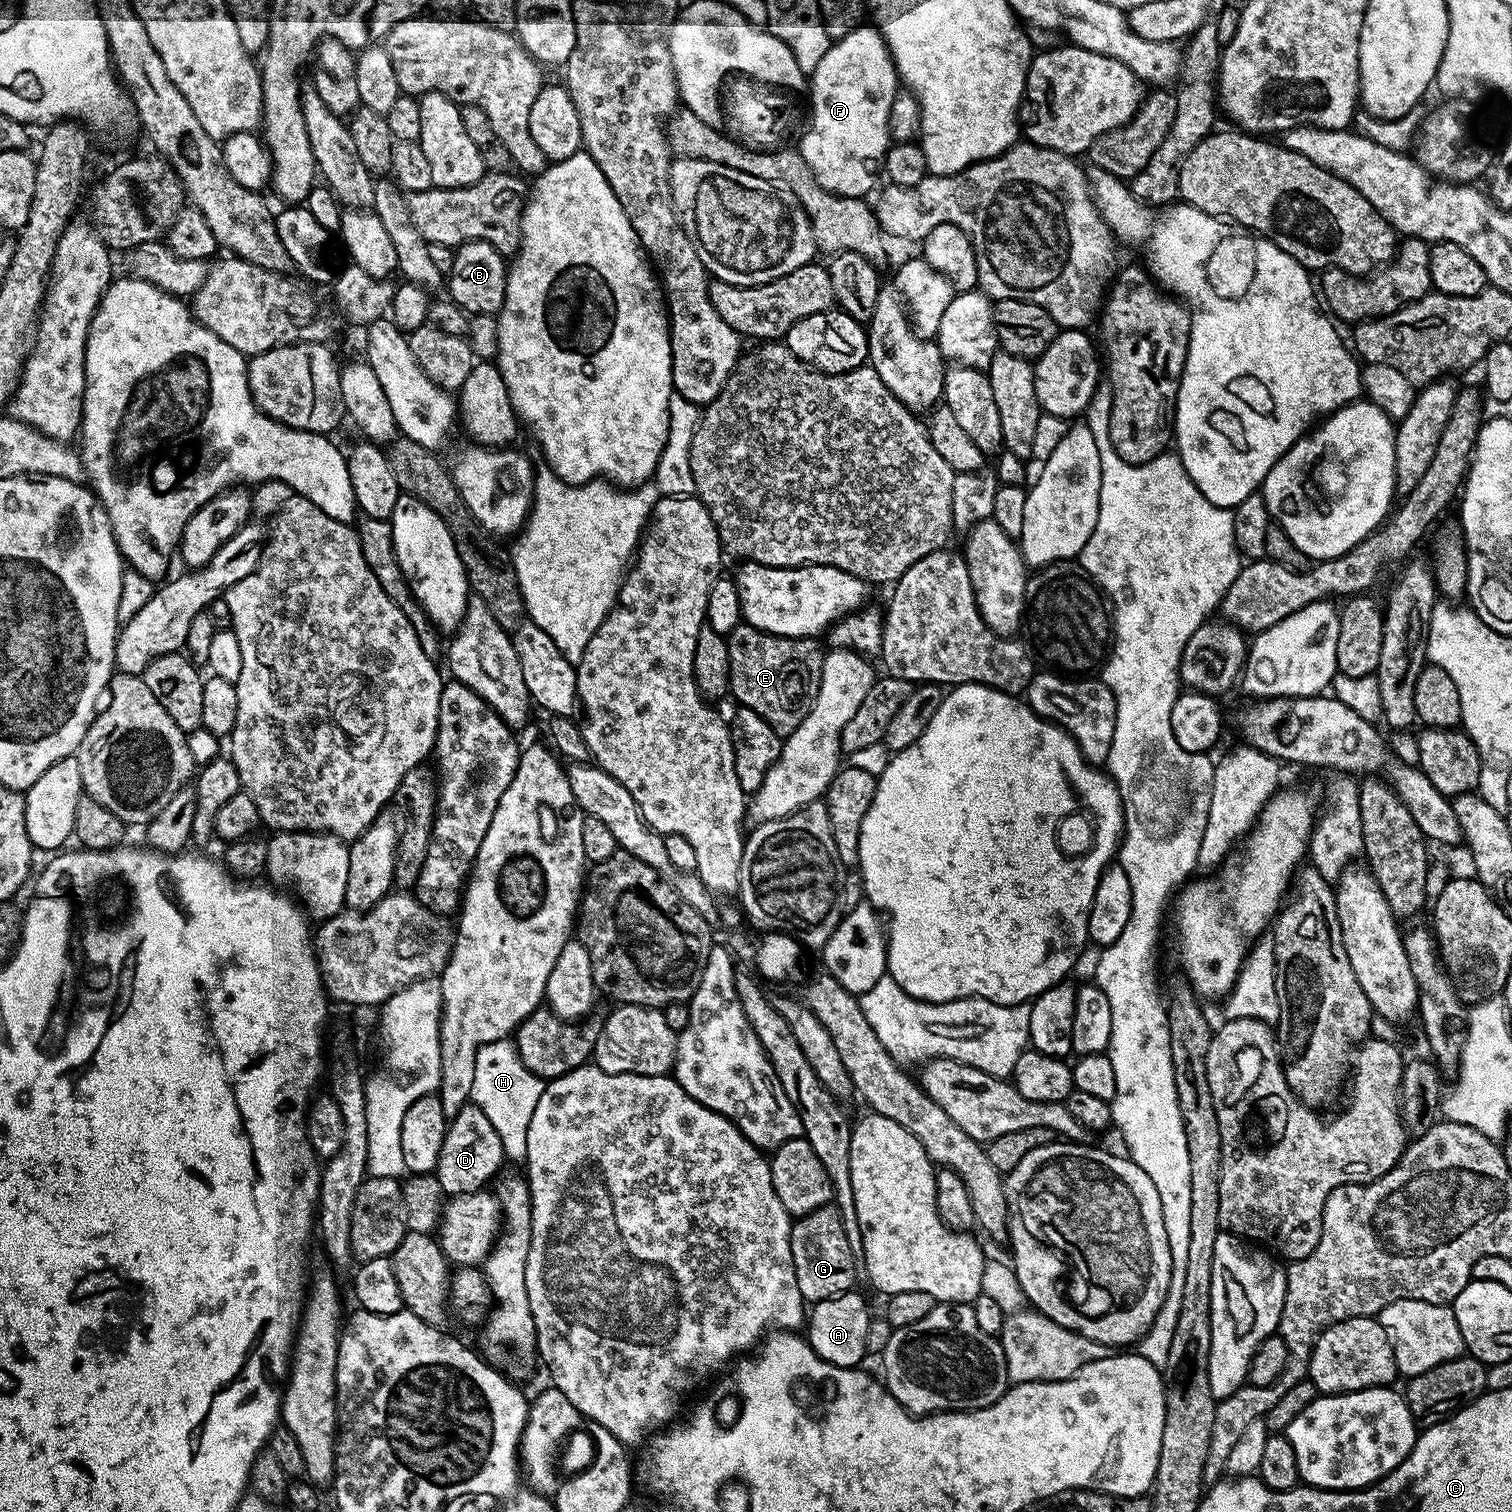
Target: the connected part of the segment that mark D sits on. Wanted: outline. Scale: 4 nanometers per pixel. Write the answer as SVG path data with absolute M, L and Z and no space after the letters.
M466 1103L458 1114L448 1120L448 1128L445 1130L445 1141L442 1142L442 1150L438 1156L434 1174L442 1186L445 1197L461 1196L471 1192L479 1192L484 1184L500 1168L500 1163L505 1163L502 1138L498 1138L498 1130L482 1114L482 1110L474 1103Z

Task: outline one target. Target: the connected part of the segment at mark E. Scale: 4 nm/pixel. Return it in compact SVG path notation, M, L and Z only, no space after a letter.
M743 622L734 629L726 639L728 642L728 653L730 654L730 682L728 683L728 687L730 689L731 699L736 699L737 701L735 703L739 705L739 707L754 710L754 714L758 714L762 719L764 719L765 722L774 729L777 736L787 738L802 722L802 718L806 718L806 714L810 714L810 710L816 701L818 686L820 685L820 679L822 678L822 666L824 665L824 657L826 655L825 649L820 649L819 643L821 641L816 638L801 638L799 636L775 636L774 634L763 632L762 630L758 630L754 626L750 626Z

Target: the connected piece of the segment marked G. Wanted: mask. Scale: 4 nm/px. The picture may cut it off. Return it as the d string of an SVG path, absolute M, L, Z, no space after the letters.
M835 1203L823 1204L818 1210L799 1217L793 1223L790 1254L794 1262L794 1274L798 1278L798 1290L809 1305L841 1296L857 1287L854 1254L850 1250L850 1242L846 1239L846 1230Z

